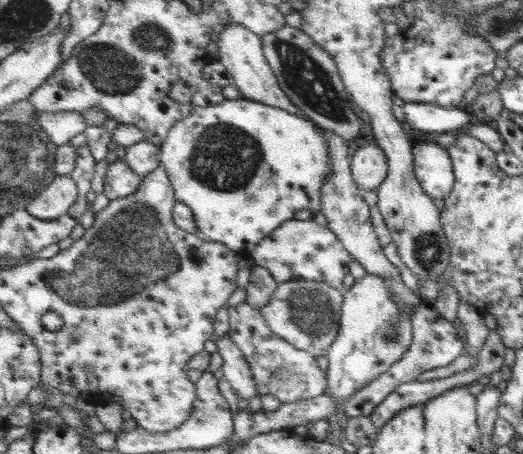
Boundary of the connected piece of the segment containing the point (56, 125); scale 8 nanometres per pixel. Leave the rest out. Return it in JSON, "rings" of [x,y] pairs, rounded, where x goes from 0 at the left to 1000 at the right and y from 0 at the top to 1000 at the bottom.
{"rings":[[[115,244],[115,249],[76,249],[80,280],[96,293],[111,324],[134,319],[134,311],[164,289],[164,271],[153,244]]]}

